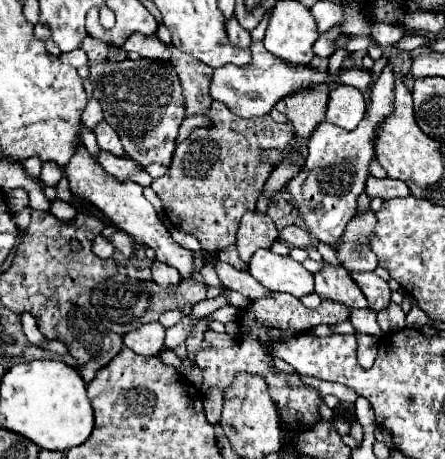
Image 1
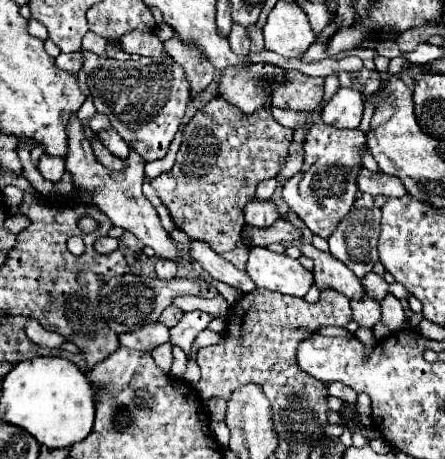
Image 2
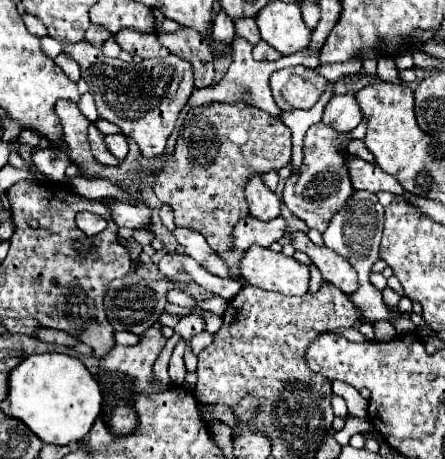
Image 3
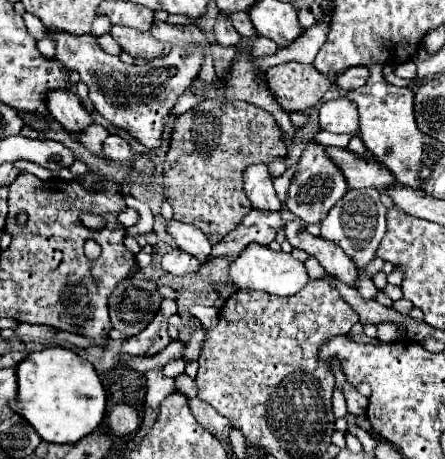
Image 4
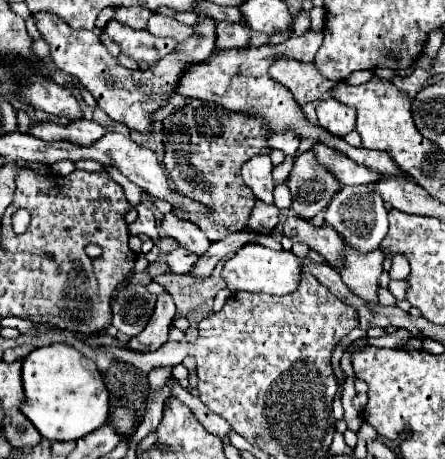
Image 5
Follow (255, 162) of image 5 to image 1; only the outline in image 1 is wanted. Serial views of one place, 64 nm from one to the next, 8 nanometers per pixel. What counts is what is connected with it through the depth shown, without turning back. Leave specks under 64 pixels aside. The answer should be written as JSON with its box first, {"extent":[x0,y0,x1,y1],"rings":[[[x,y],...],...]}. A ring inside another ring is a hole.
{"extent":[236,212,278,264],"rings":[[[248,212],[242,218],[238,234],[236,234],[236,248],[240,260],[250,264],[250,258],[260,248],[270,248],[278,238],[278,230],[270,216],[260,216],[258,212]]]}

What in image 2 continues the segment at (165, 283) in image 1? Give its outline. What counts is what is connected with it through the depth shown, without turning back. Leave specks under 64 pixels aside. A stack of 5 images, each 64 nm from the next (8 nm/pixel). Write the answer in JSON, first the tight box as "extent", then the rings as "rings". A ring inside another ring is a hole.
{"extent":[154,260,178,280],"rings":[[[158,260],[154,268],[156,268],[156,276],[160,280],[172,280],[178,274],[178,266],[172,264],[172,262],[168,262],[168,260]]]}

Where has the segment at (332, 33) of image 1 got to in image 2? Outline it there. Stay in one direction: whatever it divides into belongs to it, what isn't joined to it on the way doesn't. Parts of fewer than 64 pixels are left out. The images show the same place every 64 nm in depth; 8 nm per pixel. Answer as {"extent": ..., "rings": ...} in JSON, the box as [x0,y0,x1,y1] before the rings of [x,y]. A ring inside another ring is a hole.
{"extent":[304,40,328,60],"rings":[[[316,40],[308,48],[308,52],[304,54],[304,58],[306,60],[322,60],[322,58],[328,58],[328,54],[326,54],[326,40]]]}

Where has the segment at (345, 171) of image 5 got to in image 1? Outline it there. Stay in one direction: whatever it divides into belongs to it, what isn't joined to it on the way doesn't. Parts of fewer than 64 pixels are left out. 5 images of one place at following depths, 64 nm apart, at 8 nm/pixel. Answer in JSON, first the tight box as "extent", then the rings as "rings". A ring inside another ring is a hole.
{"extent":[366,178,410,200],"rings":[[[368,178],[366,184],[366,192],[370,198],[382,198],[382,200],[390,200],[390,198],[404,198],[410,194],[410,188],[402,182],[402,180],[392,180],[392,178]]]}

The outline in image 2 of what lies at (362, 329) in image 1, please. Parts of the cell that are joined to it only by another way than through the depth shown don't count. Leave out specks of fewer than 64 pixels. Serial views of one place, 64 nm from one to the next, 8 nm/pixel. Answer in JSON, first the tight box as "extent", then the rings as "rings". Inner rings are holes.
{"extent":[352,296,380,328],"rings":[[[368,296],[362,302],[352,302],[352,320],[362,328],[374,328],[380,320],[380,304],[368,300]]]}

